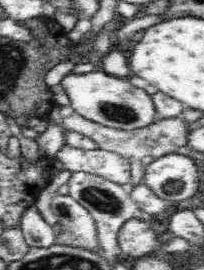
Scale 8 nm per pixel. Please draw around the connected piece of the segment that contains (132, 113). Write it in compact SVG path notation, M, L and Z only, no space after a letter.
M69 71L57 82L69 98L72 107L85 118L105 126L133 130L153 122L153 101L151 95L134 87L127 78L116 77L105 71L91 71L79 74Z

